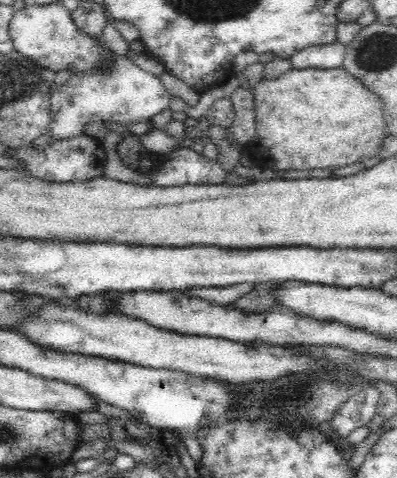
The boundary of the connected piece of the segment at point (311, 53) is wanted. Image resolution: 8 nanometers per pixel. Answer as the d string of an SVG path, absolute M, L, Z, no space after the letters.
M334 41L326 45L310 45L289 59L296 69L334 69L342 67L344 56L345 45Z

